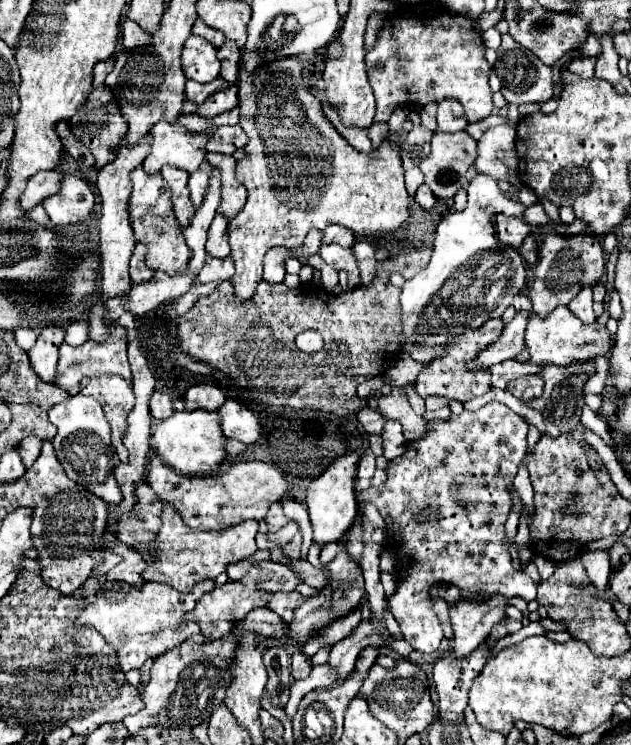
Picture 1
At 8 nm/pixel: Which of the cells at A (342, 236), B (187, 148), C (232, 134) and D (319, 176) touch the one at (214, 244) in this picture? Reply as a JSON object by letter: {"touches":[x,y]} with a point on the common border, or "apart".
{"A":"apart","B":"apart","C":"apart","D":{"touches":[228,238]}}

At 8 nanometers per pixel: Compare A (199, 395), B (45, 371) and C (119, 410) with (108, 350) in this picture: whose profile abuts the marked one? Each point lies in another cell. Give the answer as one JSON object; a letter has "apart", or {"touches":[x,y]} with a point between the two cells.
{"A":"apart","B":{"touches":[57,362]},"C":{"touches":[104,374]}}

